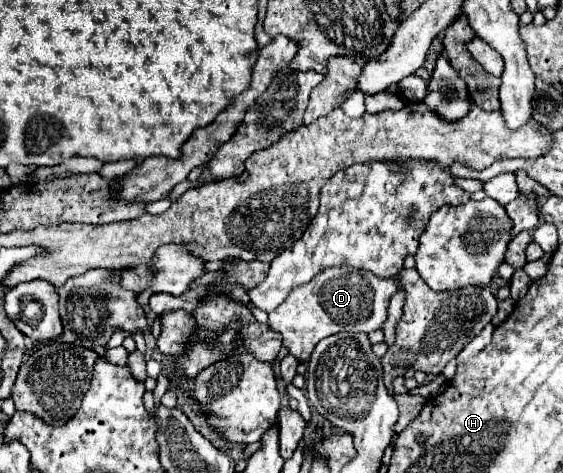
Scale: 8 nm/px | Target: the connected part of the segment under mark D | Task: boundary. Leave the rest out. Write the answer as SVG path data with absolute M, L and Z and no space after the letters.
M333 267L323 269L307 285L295 287L287 299L269 313L269 327L283 335L283 345L295 355L301 363L307 363L315 345L335 333L343 331L363 331L371 333L381 329L387 319L389 299L395 291L401 289L397 279L379 279L373 273L351 269L351 267Z

